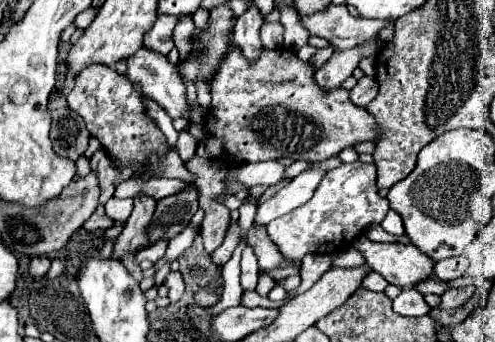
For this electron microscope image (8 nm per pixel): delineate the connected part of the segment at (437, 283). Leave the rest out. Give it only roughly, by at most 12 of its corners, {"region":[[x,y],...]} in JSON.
{"region":[[426,279],[414,289],[422,295],[442,295],[448,285],[440,279]]}

